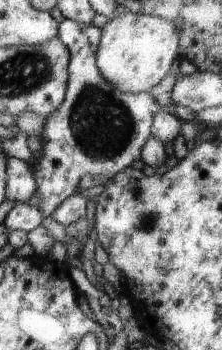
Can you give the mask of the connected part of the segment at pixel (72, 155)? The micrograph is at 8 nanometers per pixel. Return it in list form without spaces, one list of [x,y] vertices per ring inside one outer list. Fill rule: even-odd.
[[[64,18],[59,24],[59,37],[71,51],[67,96],[57,112],[47,117],[44,132],[40,136],[41,153],[36,153],[37,162],[32,166],[37,182],[35,194],[41,199],[39,207],[44,216],[50,217],[67,198],[79,192],[80,180],[86,174],[107,176],[110,180],[123,170],[134,166],[136,160],[142,160],[144,147],[153,136],[155,116],[163,110],[150,93],[125,93],[104,78],[97,65],[97,52],[103,37],[101,28],[97,28],[93,23],[85,25]]]

